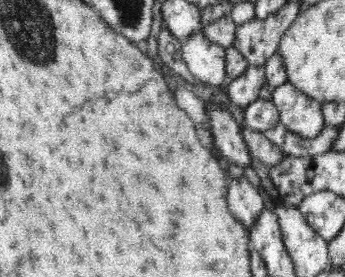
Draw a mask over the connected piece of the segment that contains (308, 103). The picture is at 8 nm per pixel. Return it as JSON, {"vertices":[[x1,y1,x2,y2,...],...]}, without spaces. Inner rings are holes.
{"vertices":[[288,80,281,85,273,90,272,97,279,112,279,120,300,137,315,137,325,124,322,105,297,90]]}

